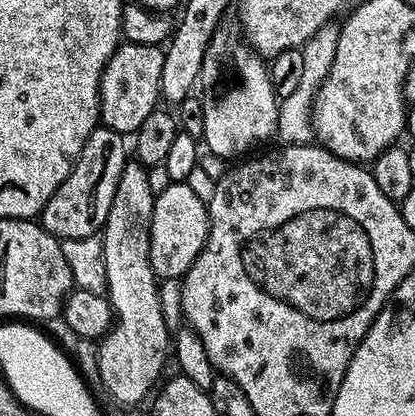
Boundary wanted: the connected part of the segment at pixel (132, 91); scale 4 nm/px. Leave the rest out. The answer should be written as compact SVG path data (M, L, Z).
M121 42L105 65L100 78L100 123L128 137L135 133L142 121L161 102L160 82L164 51L159 46Z

